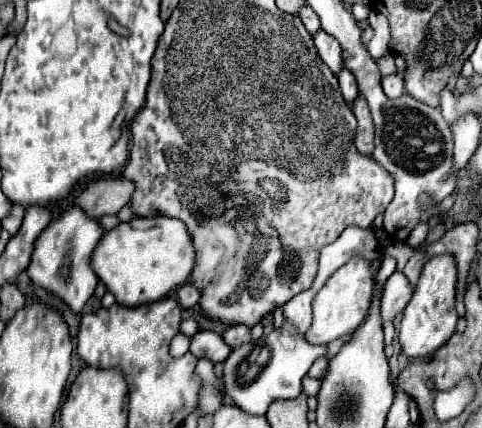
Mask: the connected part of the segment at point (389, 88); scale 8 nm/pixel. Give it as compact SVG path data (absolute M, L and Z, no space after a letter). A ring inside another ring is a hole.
M385 76L381 84L383 84L383 92L385 92L389 98L399 98L399 96L405 94L403 78L401 78L401 76Z

